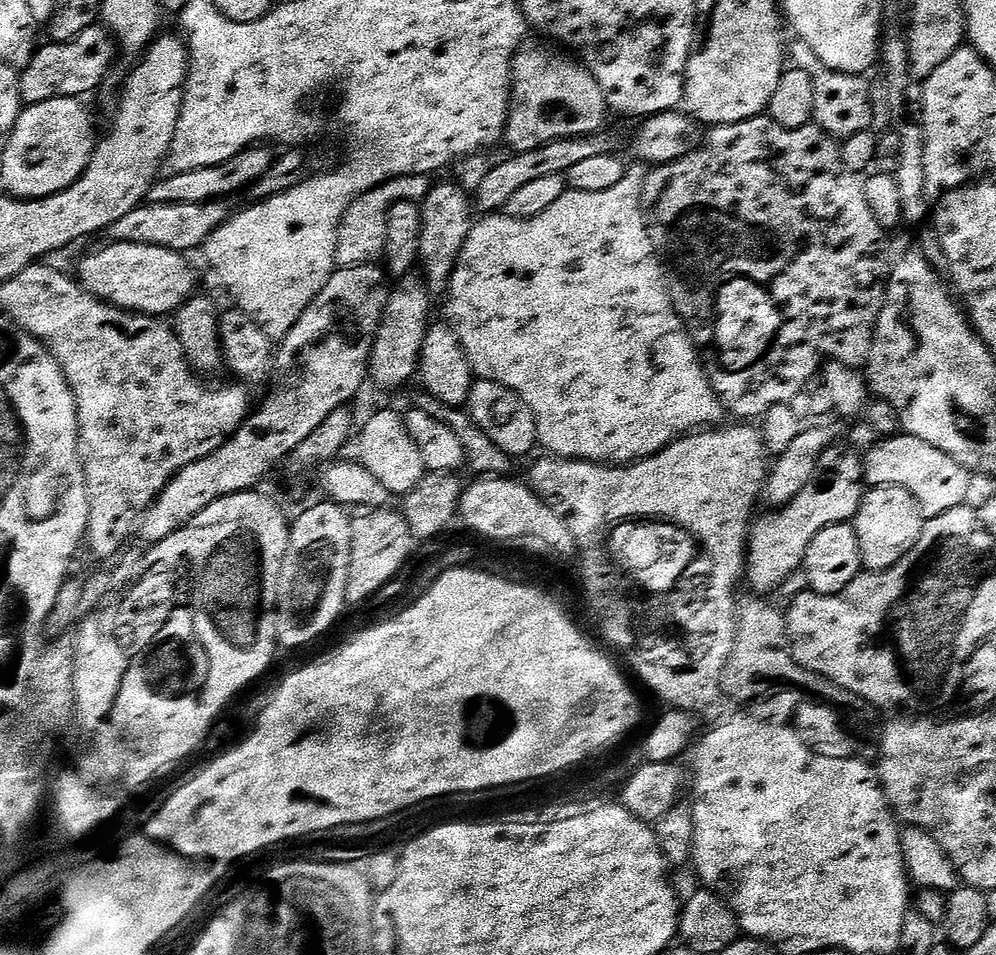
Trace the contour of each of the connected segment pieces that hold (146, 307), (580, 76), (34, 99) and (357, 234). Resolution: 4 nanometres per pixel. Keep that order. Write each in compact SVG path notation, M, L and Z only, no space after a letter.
M108 242L101 252L92 252L80 264L78 279L93 296L115 304L117 308L126 308L129 312L139 312L146 316L167 317L175 314L197 291L196 272L188 265L189 257L182 252L169 248L159 248L149 244L122 244Z
M525 39L516 51L516 57L512 59L512 98L508 105L508 124L504 128L504 140L512 147L511 151L517 153L538 150L538 146L555 140L603 133L604 123L607 122L608 116L610 117L610 109L602 94L602 86L598 86L592 71L567 51L551 43L532 39Z
M93 26L87 28L86 30L82 30L82 34L78 34L78 38L74 38L73 40L68 40L64 44L58 44L55 42L48 42L48 45L41 45L34 56L34 58L30 62L30 66L28 68L23 69L23 72L20 76L20 99L25 105L29 104L41 104L44 101L57 100L58 98L62 98L63 96L70 96L73 98L84 98L84 95L87 92L92 92L96 87L99 86L100 83L103 82L104 79L108 76L108 71L112 68L112 59L118 56L118 45L112 35L111 32L108 31L107 28L103 26Z
M404 175L388 180L380 187L360 195L343 216L336 247L336 263L339 267L375 263L384 253L386 244L386 221L389 212L400 201L421 203L432 185L431 177Z

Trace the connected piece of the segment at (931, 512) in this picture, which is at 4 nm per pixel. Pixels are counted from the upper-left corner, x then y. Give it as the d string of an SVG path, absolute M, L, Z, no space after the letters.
M907 434L880 438L875 442L877 444L862 456L864 483L868 488L904 488L916 499L921 514L926 518L946 514L946 510L954 510L963 505L970 473L967 468L954 462L950 454L942 454L942 450L930 446L930 442L922 442L922 438Z

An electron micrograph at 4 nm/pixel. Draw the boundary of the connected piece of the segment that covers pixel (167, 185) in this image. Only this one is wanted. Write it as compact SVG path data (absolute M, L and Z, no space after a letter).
M253 146L234 154L234 158L226 158L226 162L218 162L214 166L195 168L194 170L173 171L173 176L165 175L157 179L148 191L147 203L150 204L205 204L211 200L224 200L235 192L249 189L256 184L266 170L270 170L274 152L268 146Z

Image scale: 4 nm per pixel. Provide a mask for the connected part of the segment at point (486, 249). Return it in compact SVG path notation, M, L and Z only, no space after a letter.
M644 166L636 167L640 168L629 167L624 173L622 182L618 182L618 186L613 186L611 190L598 190L598 194L573 192L571 190L564 192L562 198L558 198L558 202L554 202L554 206L550 206L545 212L538 214L538 218L519 220L507 214L481 215L472 225L470 234L466 238L466 246L462 250L462 254L456 263L456 269L452 275L452 280L448 283L448 290L446 293L446 301L448 300L448 317L446 317L446 320L454 330L458 342L462 342L462 350L466 354L466 358L472 364L473 373L481 380L493 380L502 386L506 386L510 390L514 390L514 394L518 394L522 398L522 402L526 402L526 406L530 406L530 410L534 414L536 439L539 447L541 449L544 447L545 449L543 451L545 453L558 456L561 460L593 460L596 464L631 464L635 461L645 460L654 454L658 454L667 444L671 444L673 440L693 430L704 430L709 426L719 425L721 421L723 421L720 419L725 419L726 416L723 404L721 404L716 396L716 392L712 388L712 383L708 381L708 374L704 370L696 343L692 340L692 335L689 334L688 329L685 328L684 319L676 313L676 307L670 298L666 269L661 261L660 255L656 252L652 236L648 233L648 218L644 215L644 206L642 203L644 179L648 177L649 169Z

